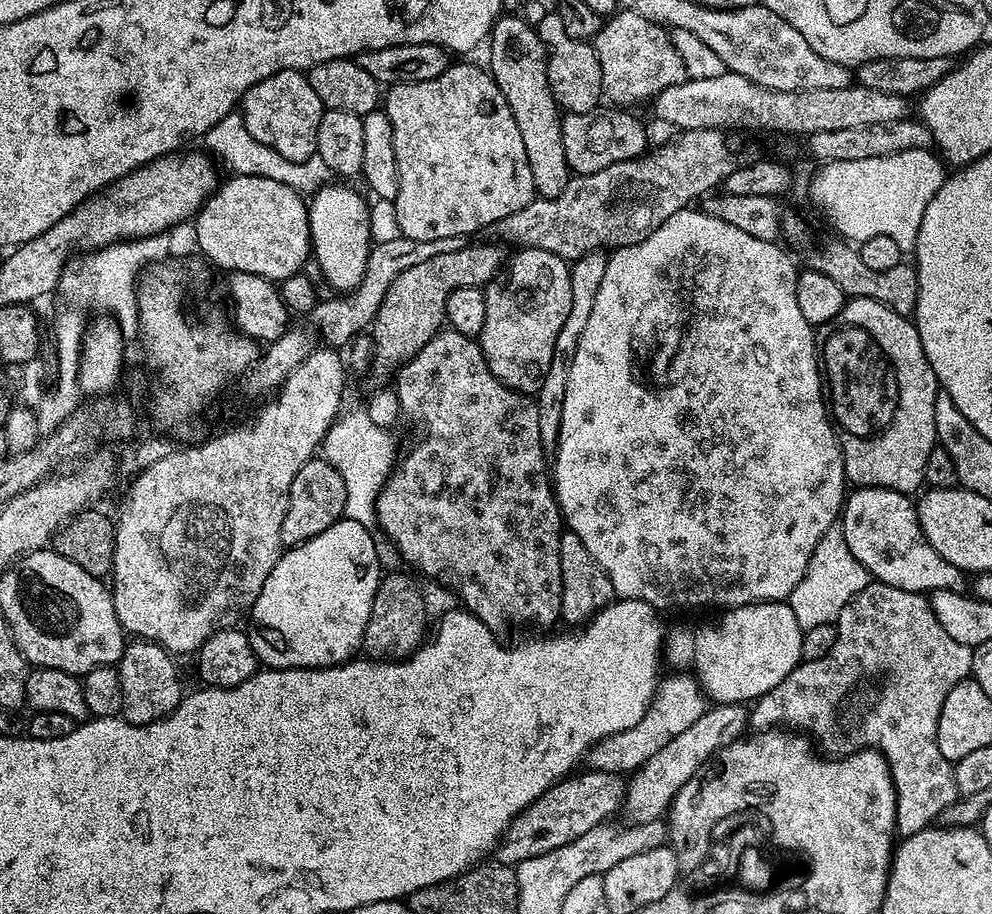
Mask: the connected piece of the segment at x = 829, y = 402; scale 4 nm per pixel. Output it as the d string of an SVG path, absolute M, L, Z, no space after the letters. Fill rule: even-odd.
M852 298L849 299L842 306L842 310L838 314L834 314L834 318L830 318L830 322L819 325L815 329L816 334L816 355L819 359L820 366L822 369L822 388L826 393L826 407L828 410L829 417L834 421L834 427L840 438L840 449L842 450L842 458L844 459L844 479L849 485L857 488L889 488L895 492L903 492L905 494L912 494L912 491L916 487L921 487L924 484L924 471L926 470L926 458L930 458L930 450L937 447L938 441L936 438L936 431L934 430L934 402L936 401L936 394L938 391L938 385L936 382L936 375L934 370L930 366L930 362L926 358L926 350L922 350L922 338L918 338L918 330L916 329L915 323L909 317L903 316L902 314L894 314L894 310L890 310L886 306L882 306L882 302L874 302L870 298Z

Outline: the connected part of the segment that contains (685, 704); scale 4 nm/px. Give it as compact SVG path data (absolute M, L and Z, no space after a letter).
M692 674L665 675L662 683L656 689L656 697L650 702L646 714L642 714L642 722L630 726L630 730L622 730L613 736L607 736L604 740L592 745L586 757L589 769L597 772L618 772L631 774L641 768L662 746L667 746L673 738L678 738L682 730L694 726L698 718L702 718L706 707L706 697L699 679Z

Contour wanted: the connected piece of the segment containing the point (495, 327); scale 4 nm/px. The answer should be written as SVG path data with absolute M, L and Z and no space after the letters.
M537 248L513 251L489 284L484 285L486 322L478 343L490 370L503 384L525 394L539 392L554 358L558 330L570 314L570 264L560 256Z

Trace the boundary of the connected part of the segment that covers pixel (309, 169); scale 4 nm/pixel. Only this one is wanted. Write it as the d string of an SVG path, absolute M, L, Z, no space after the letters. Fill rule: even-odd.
M233 110L226 118L219 120L209 132L205 132L202 143L205 144L203 147L221 165L224 163L229 168L227 170L229 173L238 176L271 178L276 182L282 182L283 185L290 186L296 191L305 190L304 188L315 190L329 183L332 178L329 167L326 166L326 162L322 161L320 156L311 156L300 163L294 163L283 158L282 154L278 154L276 150L258 142L258 138L254 138L254 134L250 134L250 130L246 130L244 118L236 110Z

